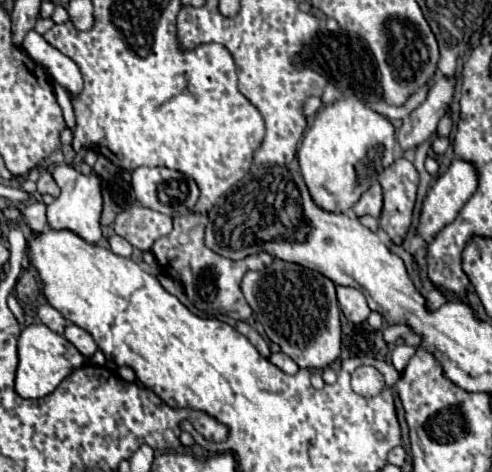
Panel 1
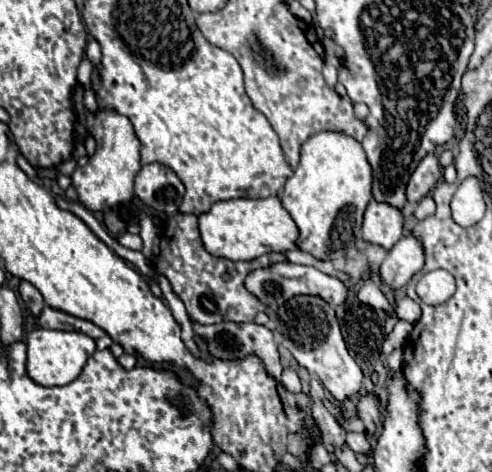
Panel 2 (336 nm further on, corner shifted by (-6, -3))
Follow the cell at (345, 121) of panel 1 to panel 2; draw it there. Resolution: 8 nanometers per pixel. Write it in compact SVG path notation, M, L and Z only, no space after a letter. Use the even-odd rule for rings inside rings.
M319 131L301 145L301 161L281 195L299 227L299 249L325 261L339 261L355 245L365 207L371 201L373 171L361 143L341 131Z

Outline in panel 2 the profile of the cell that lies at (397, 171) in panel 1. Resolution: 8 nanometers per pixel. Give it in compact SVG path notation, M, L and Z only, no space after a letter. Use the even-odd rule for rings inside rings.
M437 153L425 155L419 161L417 169L411 173L411 179L407 183L407 189L405 189L407 203L411 203L411 205L419 203L435 187L439 177L441 177L441 165L437 159Z

